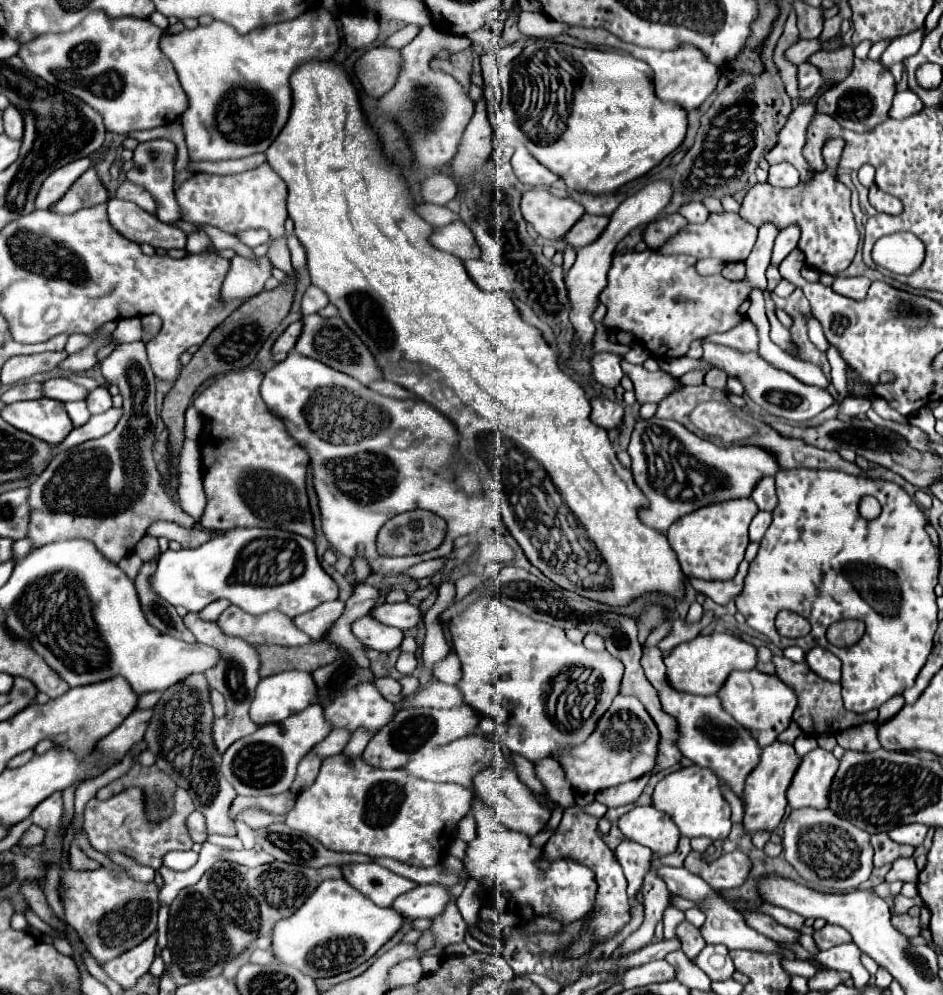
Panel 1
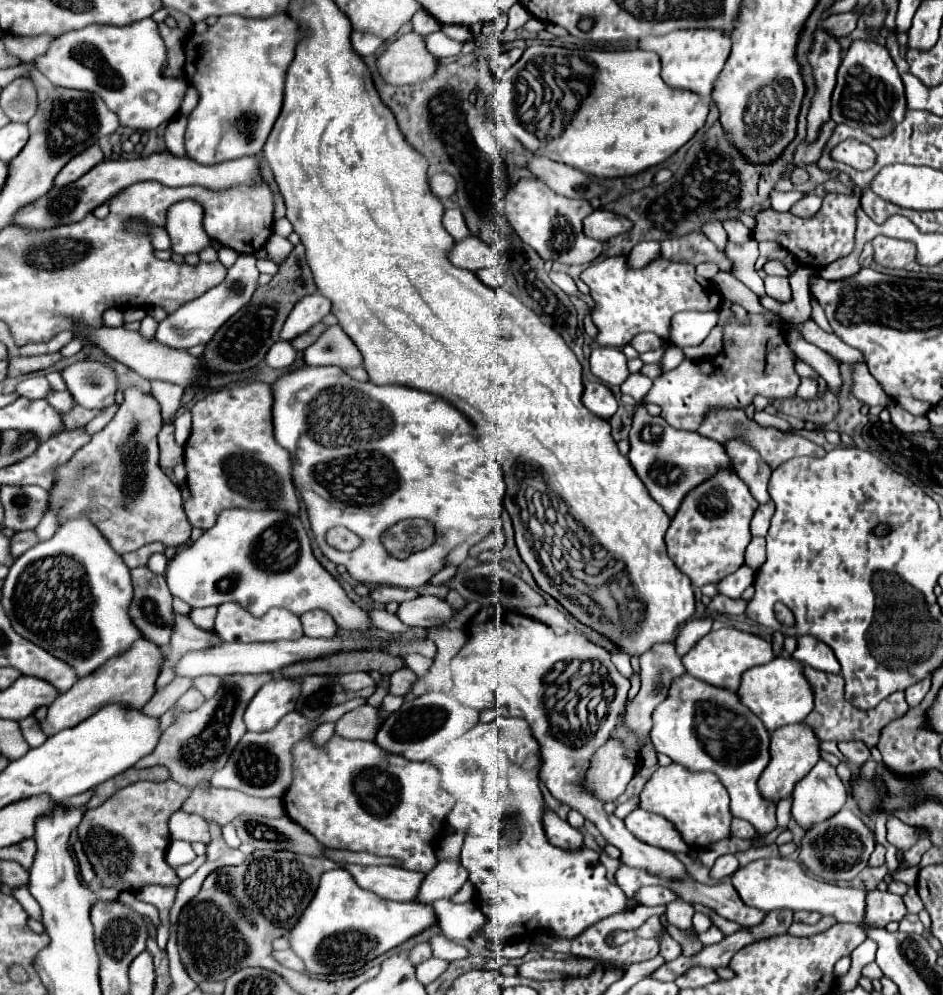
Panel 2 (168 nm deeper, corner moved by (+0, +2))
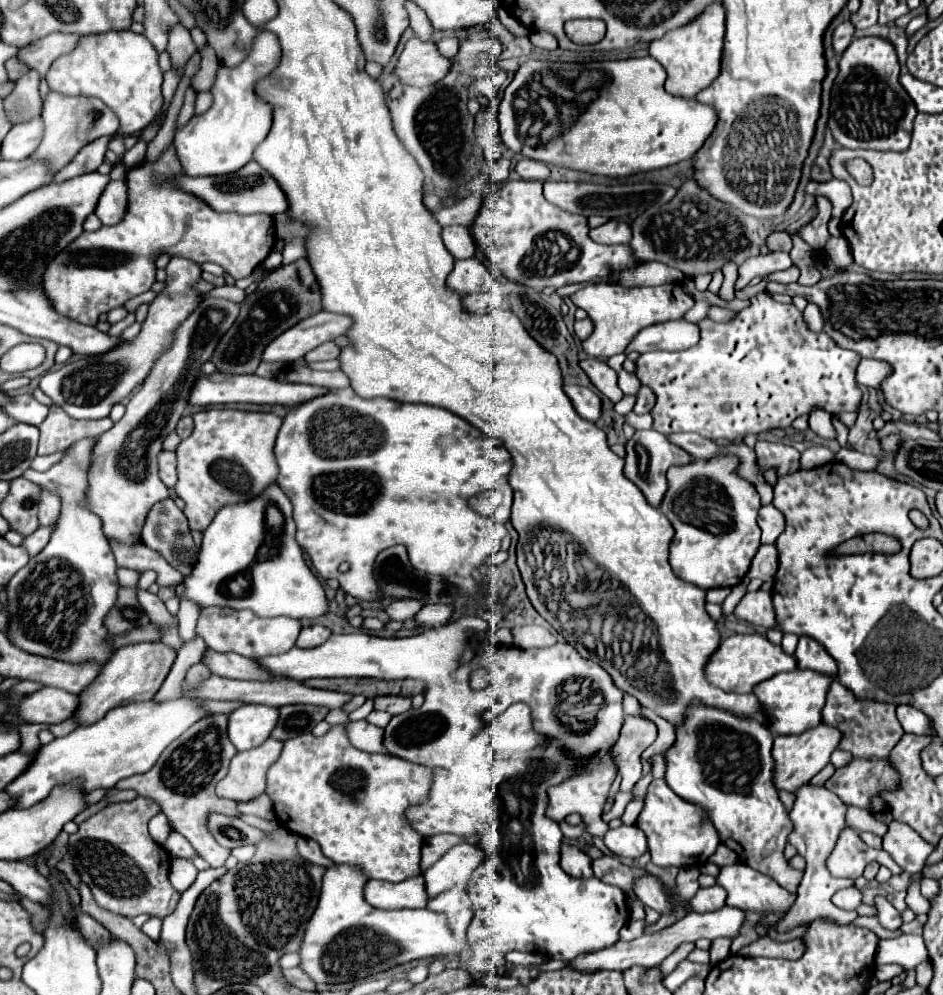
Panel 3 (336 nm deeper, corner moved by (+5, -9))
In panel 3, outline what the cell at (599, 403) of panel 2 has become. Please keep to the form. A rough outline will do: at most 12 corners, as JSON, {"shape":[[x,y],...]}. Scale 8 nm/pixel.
{"shape":[[566,386],[572,406],[582,418],[596,422],[602,404],[592,390]]}

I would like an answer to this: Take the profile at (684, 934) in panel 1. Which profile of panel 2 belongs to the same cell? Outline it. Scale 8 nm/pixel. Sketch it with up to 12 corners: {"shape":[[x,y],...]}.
{"shape":[[683,899],[667,905],[667,921],[685,933],[695,909]]}

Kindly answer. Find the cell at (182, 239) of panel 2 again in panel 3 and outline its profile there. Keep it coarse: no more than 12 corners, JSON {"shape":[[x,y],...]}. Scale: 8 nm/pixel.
{"shape":[[174,256],[134,340],[72,360],[40,390],[106,418],[198,308],[198,264]]}

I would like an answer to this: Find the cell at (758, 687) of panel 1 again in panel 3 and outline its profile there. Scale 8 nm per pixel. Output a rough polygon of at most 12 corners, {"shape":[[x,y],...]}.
{"shape":[[792,670],[754,694],[772,734],[802,734],[822,722],[834,678]]}

